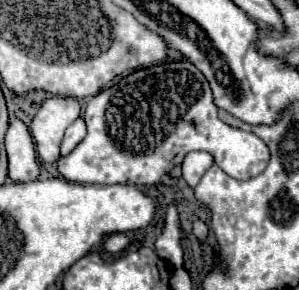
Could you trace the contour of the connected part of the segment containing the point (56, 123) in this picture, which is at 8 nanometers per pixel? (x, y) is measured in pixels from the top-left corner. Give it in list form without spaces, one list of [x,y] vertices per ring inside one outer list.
[[[48,98],[36,112],[30,132],[42,162],[56,162],[60,158],[60,144],[64,130],[80,116],[76,98]]]

